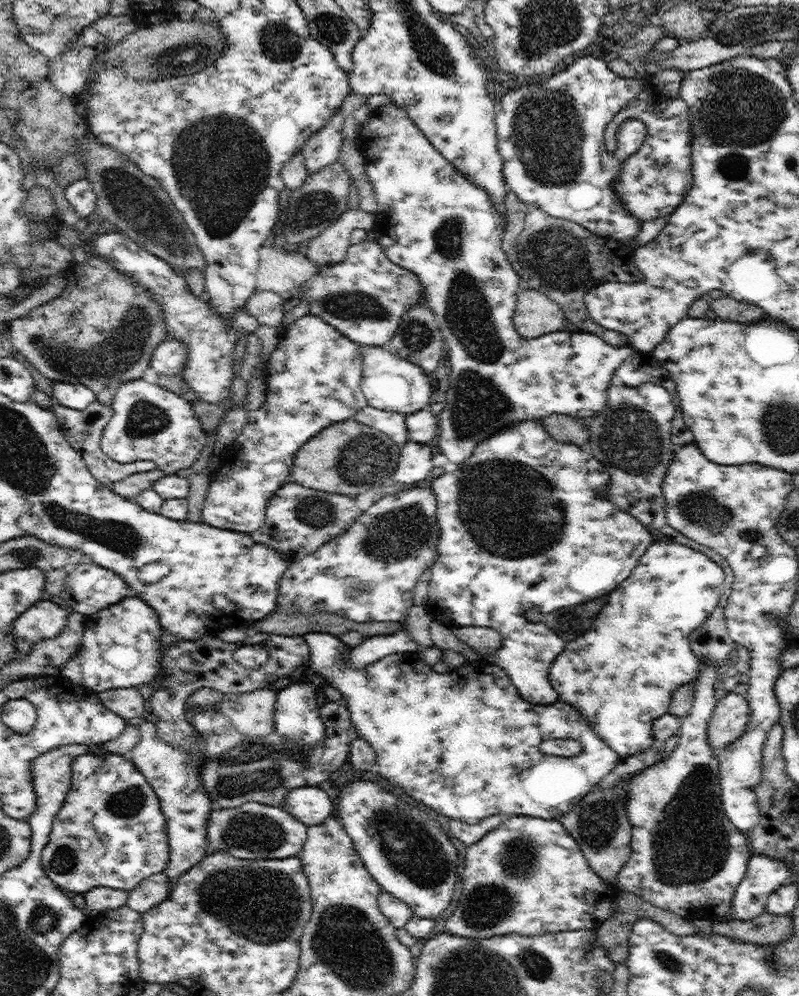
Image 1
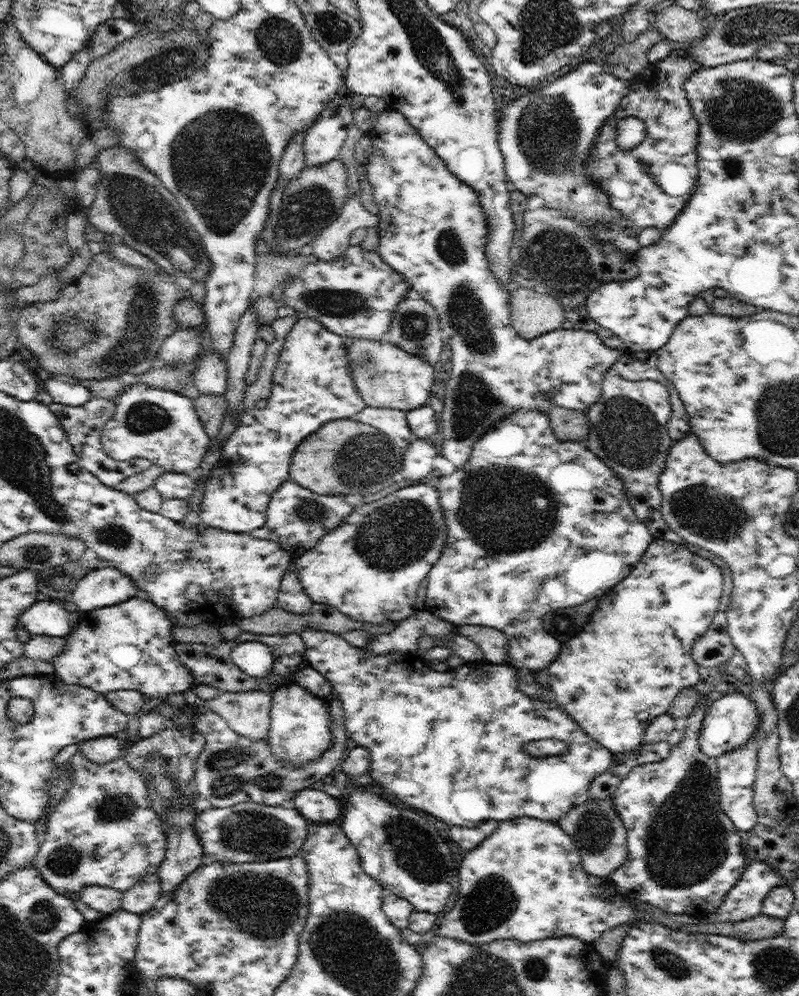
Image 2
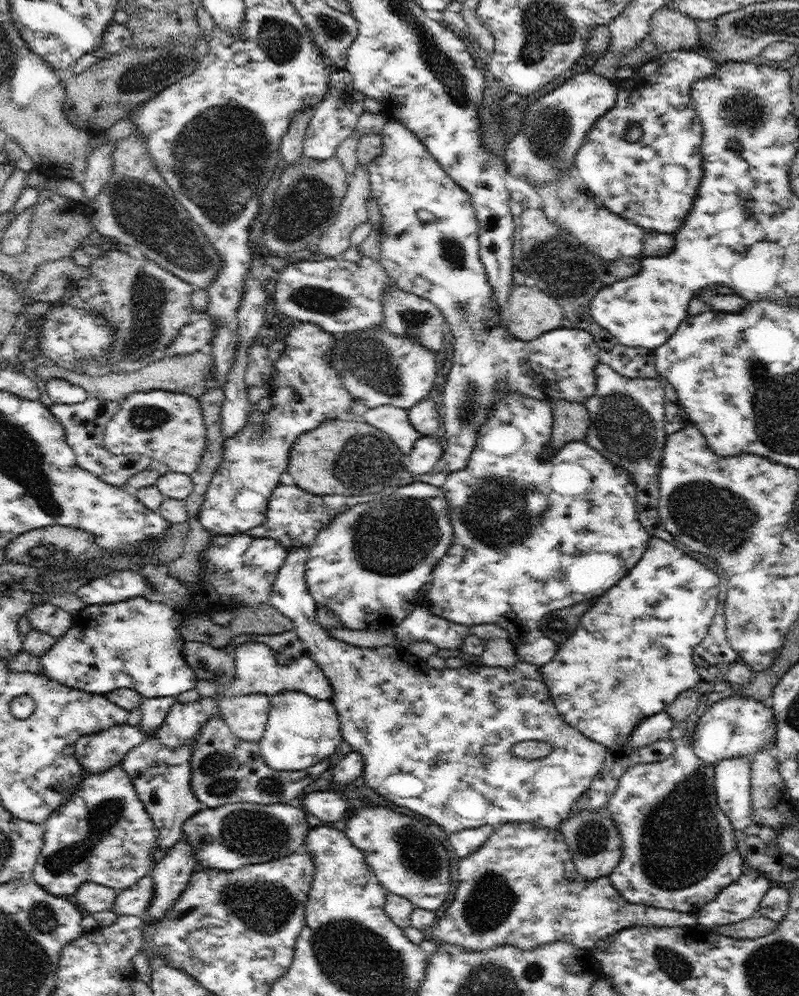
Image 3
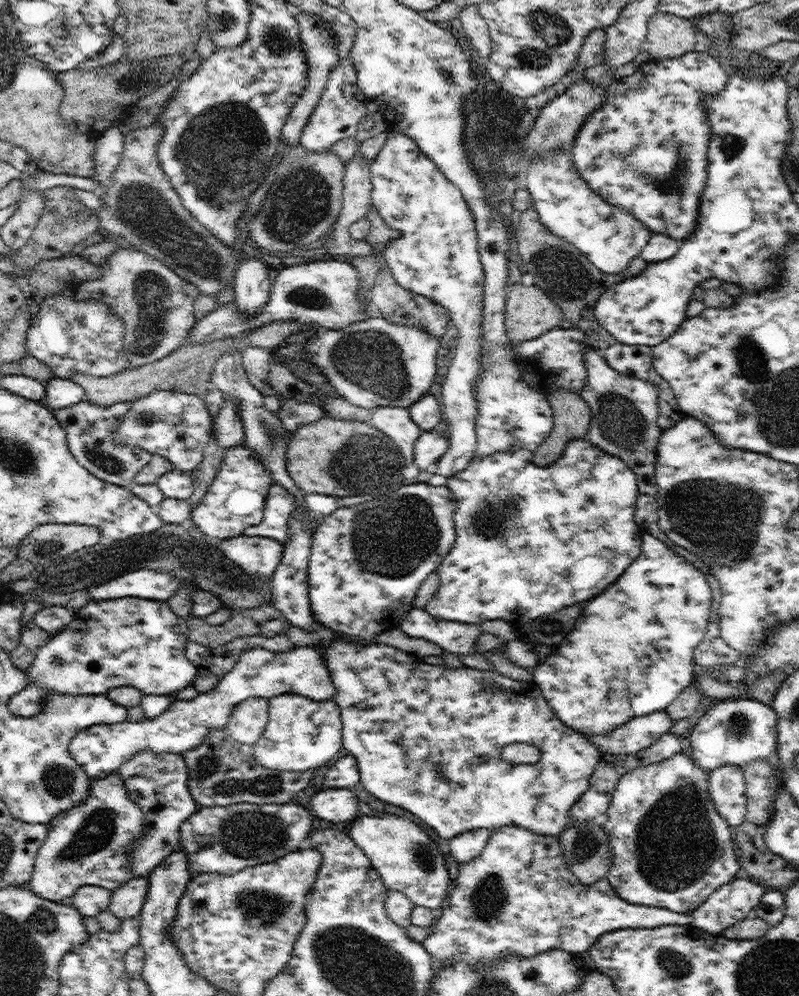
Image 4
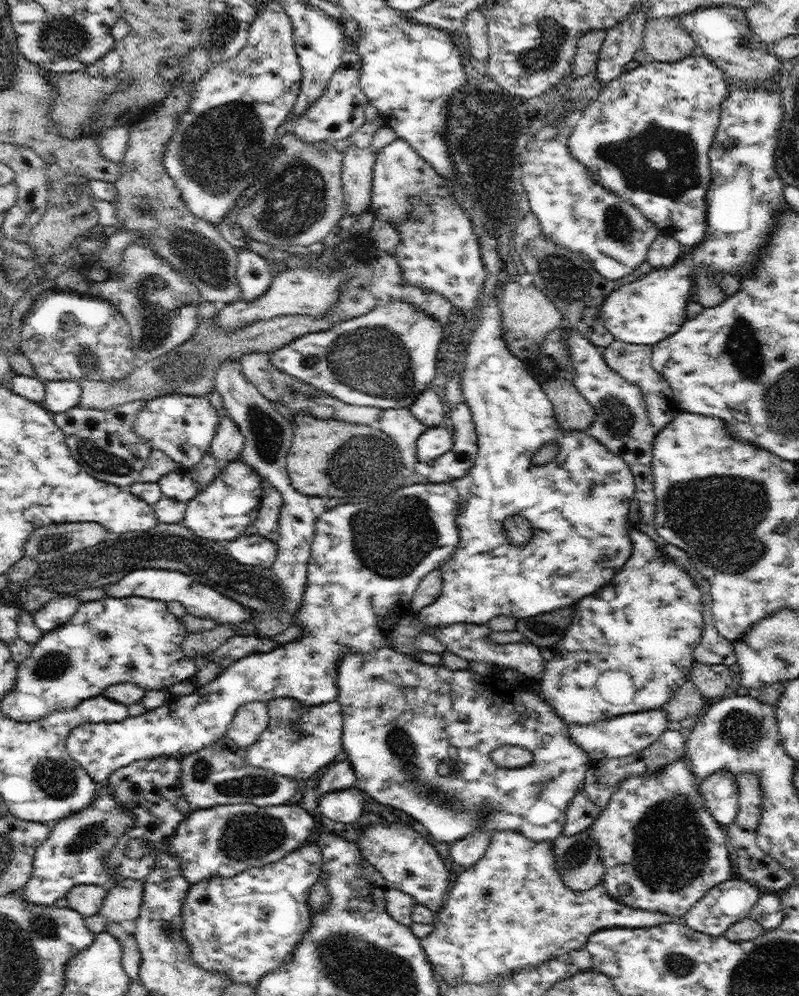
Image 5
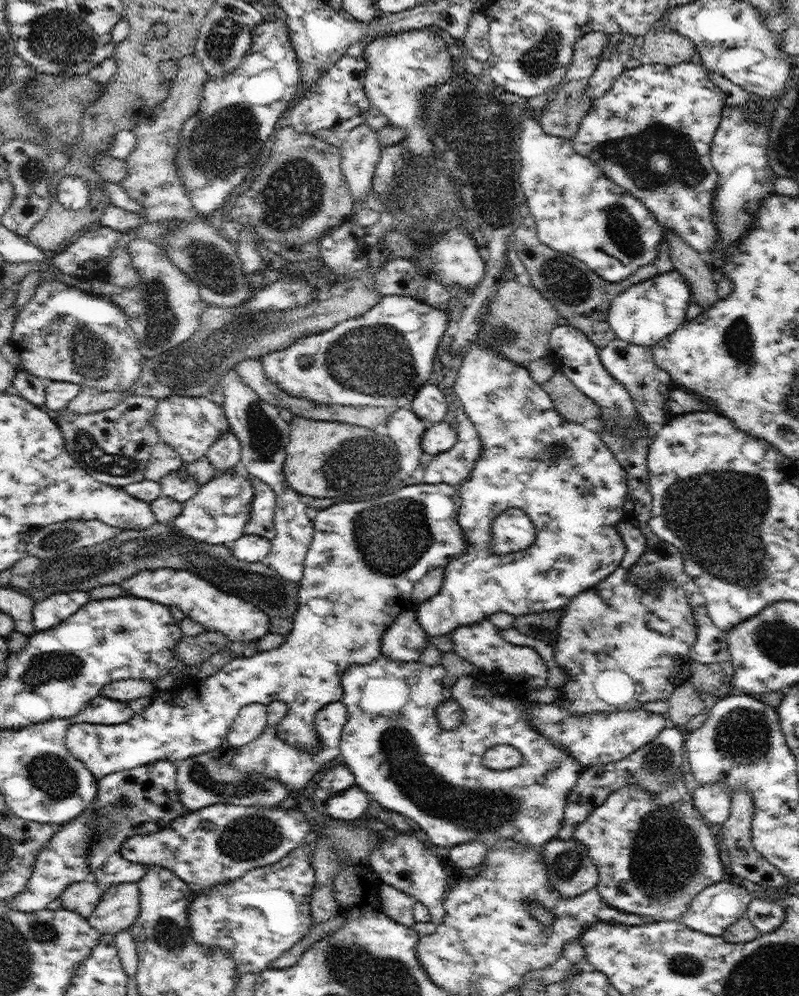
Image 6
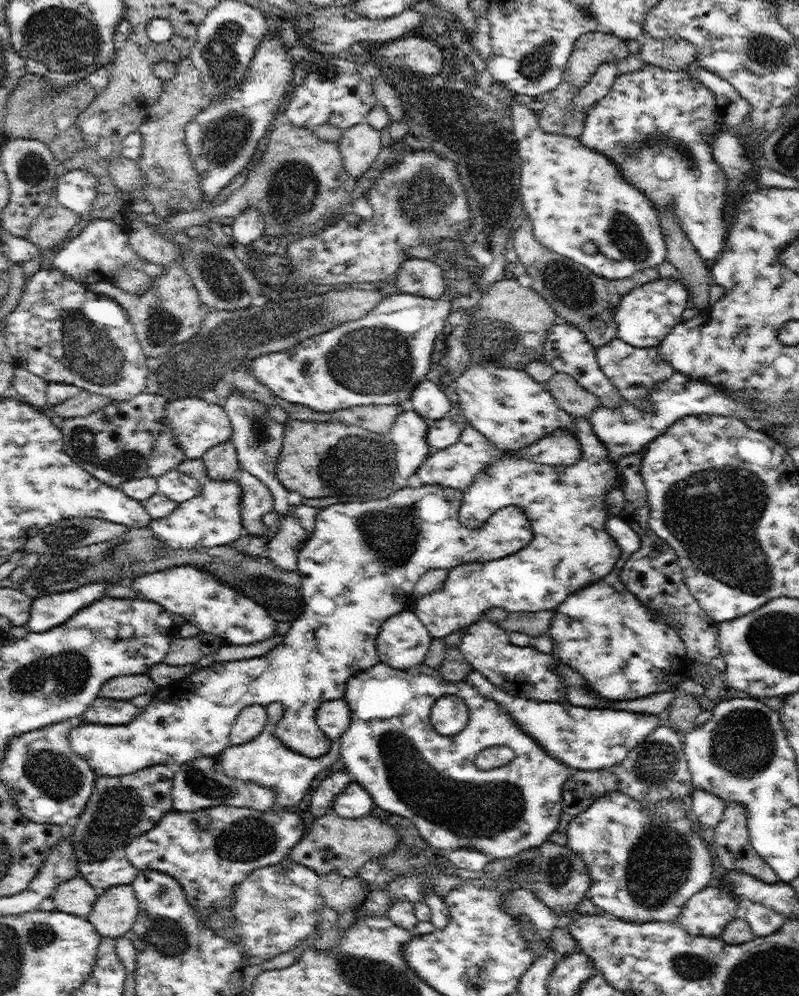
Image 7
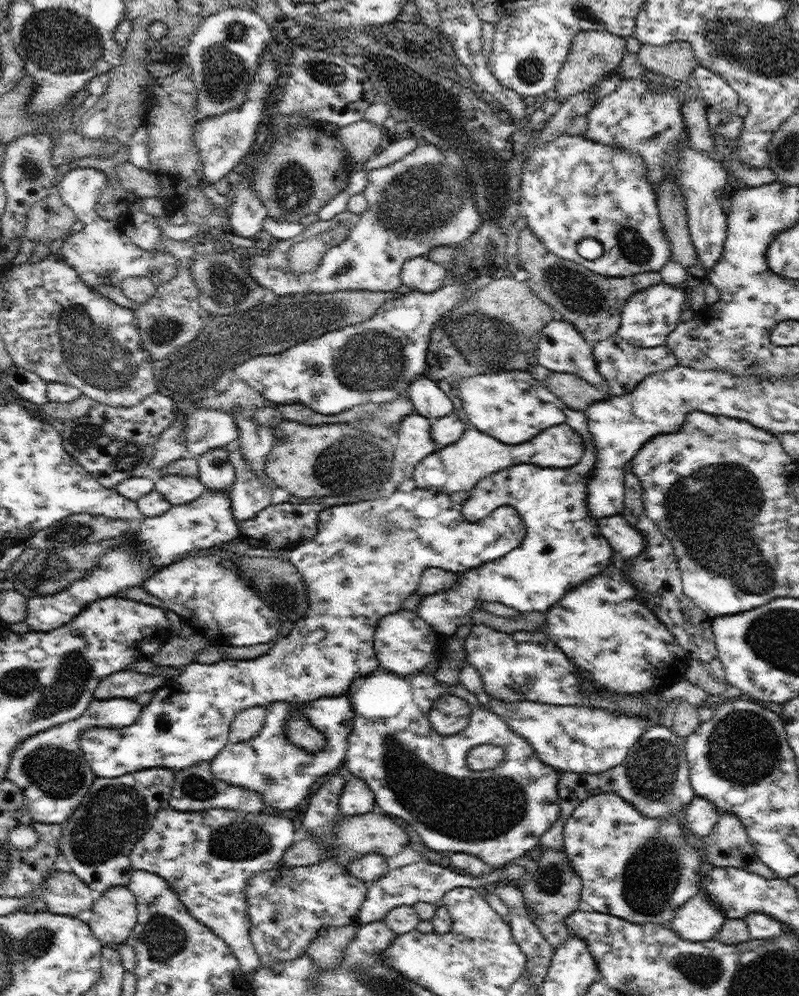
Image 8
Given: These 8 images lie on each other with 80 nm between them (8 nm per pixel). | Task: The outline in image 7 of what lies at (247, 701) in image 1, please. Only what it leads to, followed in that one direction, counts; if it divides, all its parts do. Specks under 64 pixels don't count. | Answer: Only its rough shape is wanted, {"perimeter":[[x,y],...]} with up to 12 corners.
{"perimeter":[[265,706],[244,707],[229,744],[246,744],[264,730]]}

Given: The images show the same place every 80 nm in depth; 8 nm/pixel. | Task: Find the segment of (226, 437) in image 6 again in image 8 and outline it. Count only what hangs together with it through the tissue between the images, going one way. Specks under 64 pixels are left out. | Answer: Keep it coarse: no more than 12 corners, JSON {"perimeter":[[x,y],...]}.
{"perimeter":[[228,447],[197,461],[208,490],[228,491],[236,477]]}

